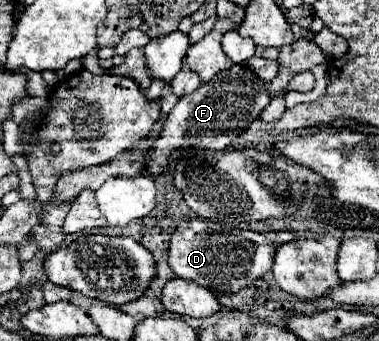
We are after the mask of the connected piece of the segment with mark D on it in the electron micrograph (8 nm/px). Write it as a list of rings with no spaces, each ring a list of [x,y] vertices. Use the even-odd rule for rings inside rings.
[[[186,220],[172,234],[168,264],[178,278],[196,282],[220,296],[236,294],[254,280],[262,278],[272,268],[274,254],[276,244],[260,232],[228,228],[222,222],[210,220]]]

